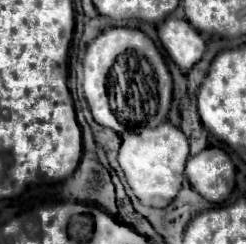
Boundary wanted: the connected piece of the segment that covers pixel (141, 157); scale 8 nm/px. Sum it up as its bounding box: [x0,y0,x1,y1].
[119,123,189,207]

